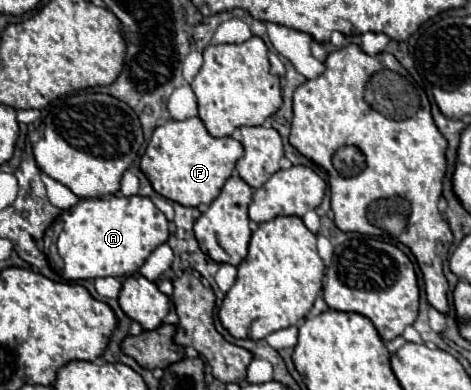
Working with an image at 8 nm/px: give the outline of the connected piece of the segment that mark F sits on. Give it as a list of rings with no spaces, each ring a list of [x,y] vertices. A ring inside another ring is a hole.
[[[190,117],[184,121],[168,121],[154,129],[140,169],[148,175],[152,187],[166,199],[186,207],[198,207],[200,203],[208,205],[218,197],[242,153],[240,141],[234,141],[232,137],[212,137],[200,117]]]

